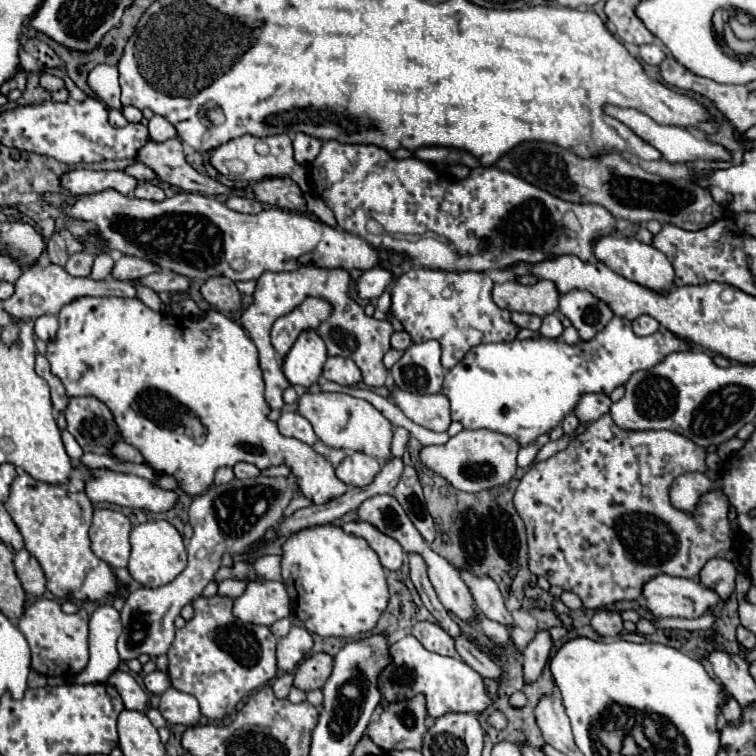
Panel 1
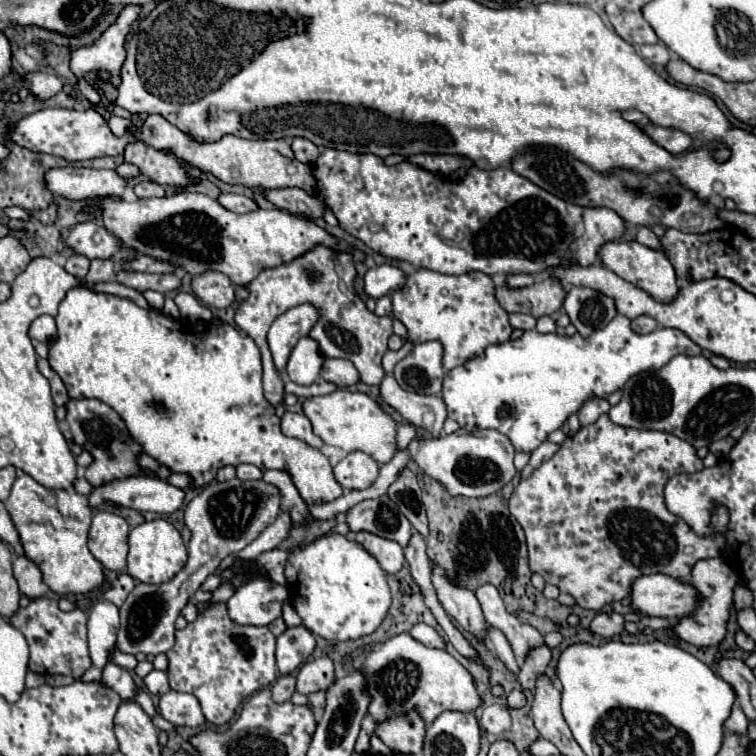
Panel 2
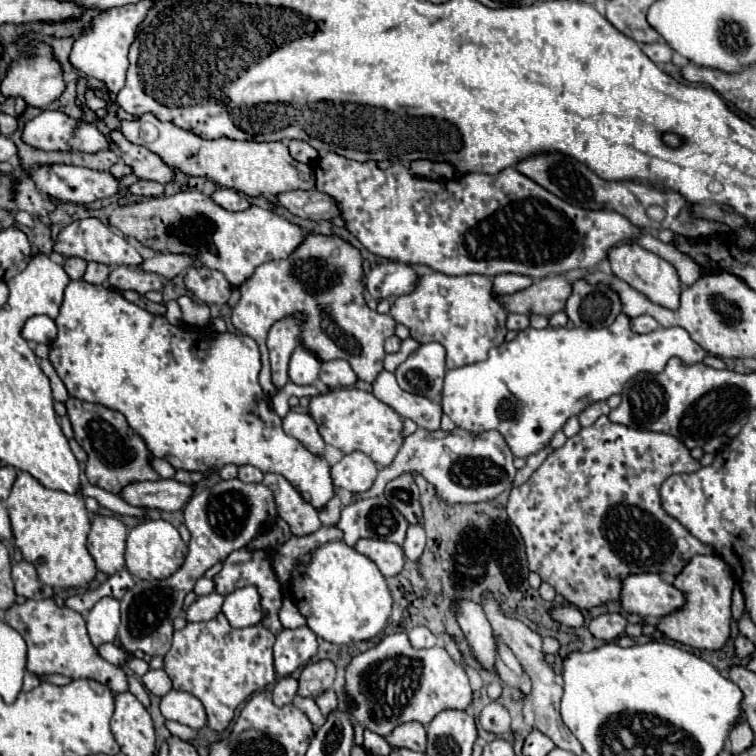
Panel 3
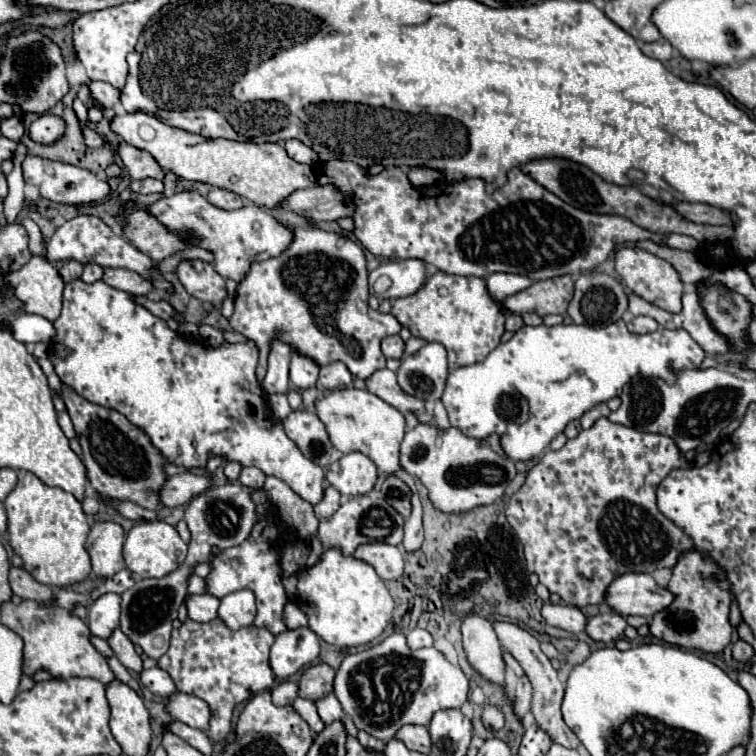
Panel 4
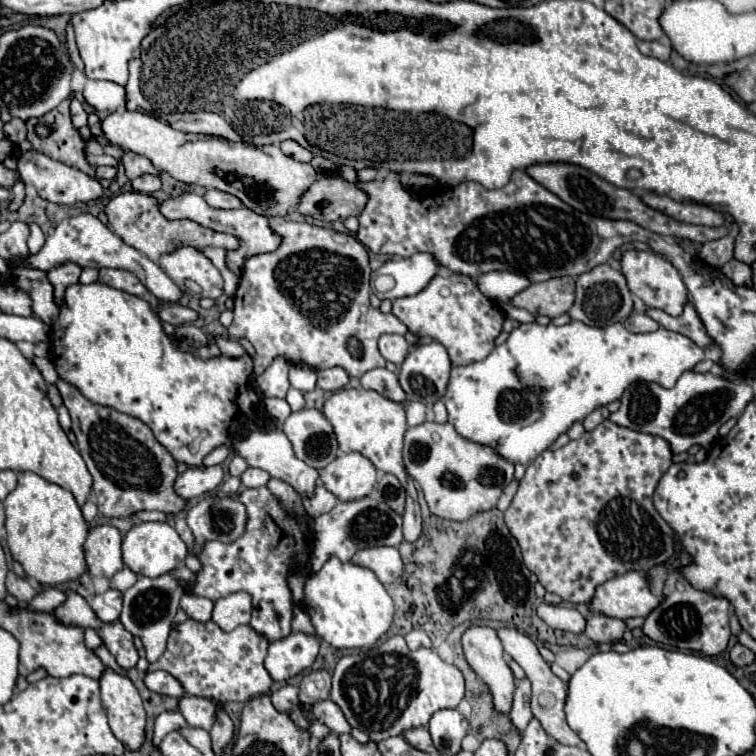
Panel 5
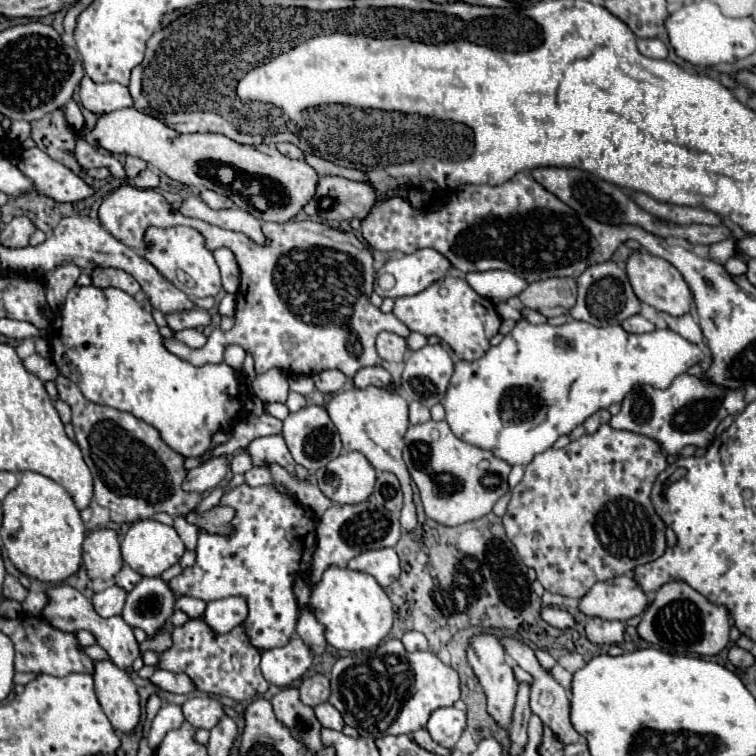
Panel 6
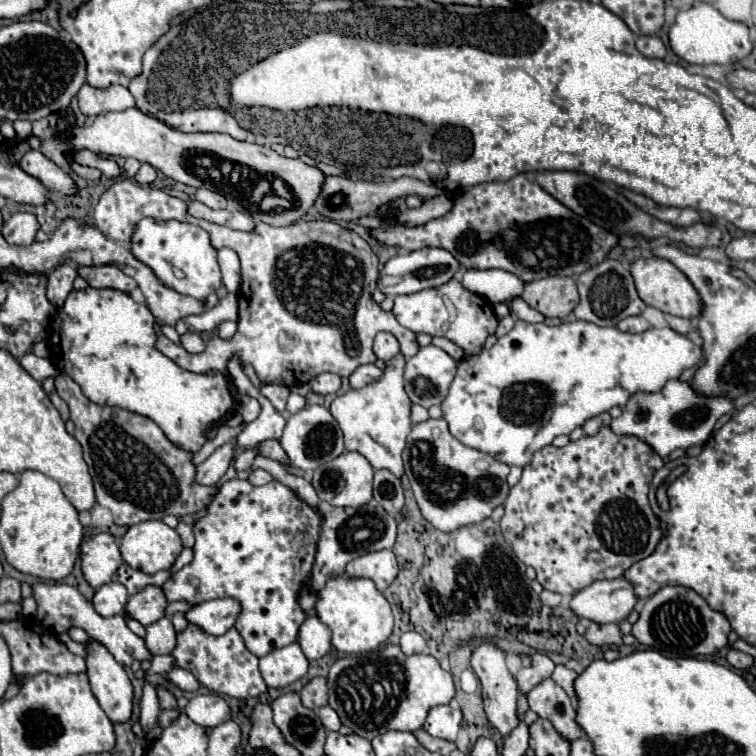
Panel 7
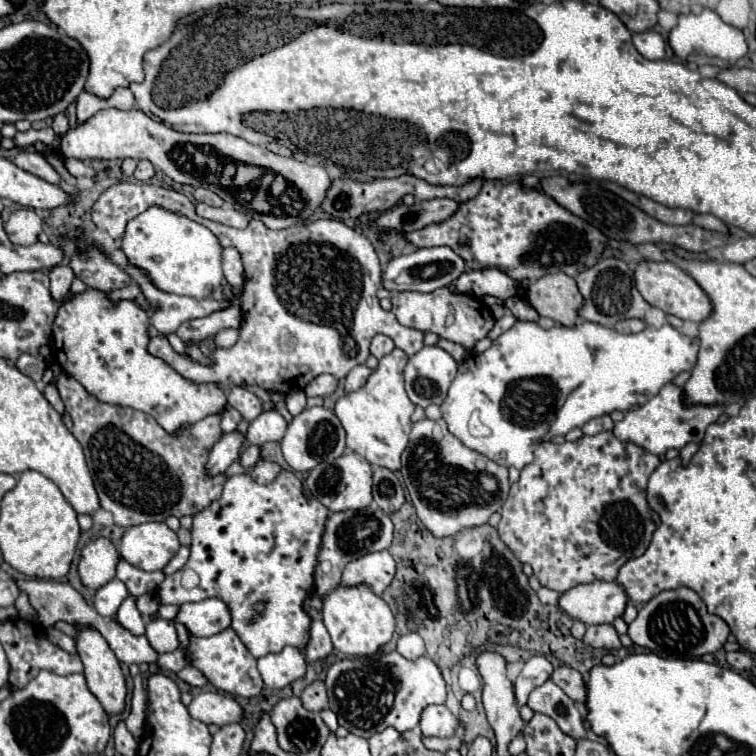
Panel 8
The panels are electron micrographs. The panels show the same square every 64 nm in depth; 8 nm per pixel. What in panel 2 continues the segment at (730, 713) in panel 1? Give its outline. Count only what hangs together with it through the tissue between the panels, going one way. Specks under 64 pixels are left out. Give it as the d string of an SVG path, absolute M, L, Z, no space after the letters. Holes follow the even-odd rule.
M734 704L734 708L732 708L732 716L726 722L726 730L734 732L734 734L746 734L746 730L748 730L748 718L744 716L742 708L738 708L738 704Z

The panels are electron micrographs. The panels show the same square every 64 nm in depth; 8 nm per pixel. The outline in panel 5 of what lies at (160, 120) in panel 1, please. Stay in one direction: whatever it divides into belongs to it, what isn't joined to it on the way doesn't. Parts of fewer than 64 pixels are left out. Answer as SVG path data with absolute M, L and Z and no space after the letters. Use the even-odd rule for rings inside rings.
M124 110L108 114L102 120L102 134L106 136L108 144L146 156L160 172L168 172L172 178L184 184L198 184L228 192L236 196L242 206L268 218L286 216L298 206L302 194L316 180L316 170L310 164L282 154L278 146L258 148L210 134L184 134L144 112Z

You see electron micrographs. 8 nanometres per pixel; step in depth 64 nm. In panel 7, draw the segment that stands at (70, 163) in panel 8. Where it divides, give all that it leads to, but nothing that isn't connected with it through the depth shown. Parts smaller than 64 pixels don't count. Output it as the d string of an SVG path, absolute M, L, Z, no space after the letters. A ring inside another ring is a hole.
M72 162L72 170L74 170L80 178L84 178L84 180L98 180L98 178L102 176L100 170L90 168L90 166L82 166L82 164L78 164L78 162Z

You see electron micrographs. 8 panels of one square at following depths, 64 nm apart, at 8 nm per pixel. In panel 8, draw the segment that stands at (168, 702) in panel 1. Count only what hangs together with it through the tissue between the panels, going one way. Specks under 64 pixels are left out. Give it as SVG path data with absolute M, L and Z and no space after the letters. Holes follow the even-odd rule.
M202 692L194 696L188 710L194 720L218 726L242 722L244 716L244 708L232 696L222 692Z

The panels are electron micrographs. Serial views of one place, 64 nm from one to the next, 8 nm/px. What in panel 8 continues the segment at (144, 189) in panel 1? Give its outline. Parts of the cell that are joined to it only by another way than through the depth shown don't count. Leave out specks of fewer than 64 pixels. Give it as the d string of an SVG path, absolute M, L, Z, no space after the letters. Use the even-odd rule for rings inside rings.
M140 160L134 170L134 178L140 182L148 182L152 176L154 176L154 166L148 160Z

